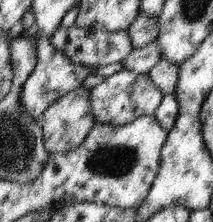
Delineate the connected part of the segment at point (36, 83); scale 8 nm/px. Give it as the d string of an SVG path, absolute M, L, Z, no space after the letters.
M40 35L34 36L36 41L36 65L28 79L22 85L20 91L20 103L22 103L22 113L26 111L28 117L32 117L36 123L40 123L44 111L58 99L62 99L64 95L68 95L70 91L74 91L77 87L82 86L84 80L93 71L91 67L84 67L81 63L74 63L68 59L66 55L56 51L48 37Z

